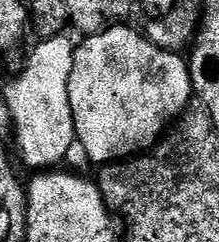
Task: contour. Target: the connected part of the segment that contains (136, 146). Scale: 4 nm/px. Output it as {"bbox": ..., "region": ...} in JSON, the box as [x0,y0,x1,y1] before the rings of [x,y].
{"bbox":[69,26,193,166],"region":[[[108,26],[84,40],[87,41],[76,47],[73,74],[69,78],[69,106],[73,106],[78,147],[83,147],[84,154],[95,166],[126,160],[148,151],[178,121],[187,105],[192,103],[193,89],[188,61],[162,43],[154,44],[151,38],[131,26]]]}

